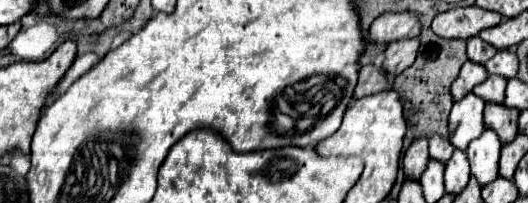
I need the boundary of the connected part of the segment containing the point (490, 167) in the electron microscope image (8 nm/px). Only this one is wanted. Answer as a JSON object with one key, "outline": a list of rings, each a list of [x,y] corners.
{"outline":[[[484,129],[482,135],[468,145],[466,155],[470,161],[470,171],[480,185],[486,185],[498,177],[500,149],[502,141],[498,141],[498,135],[492,129]]]}

